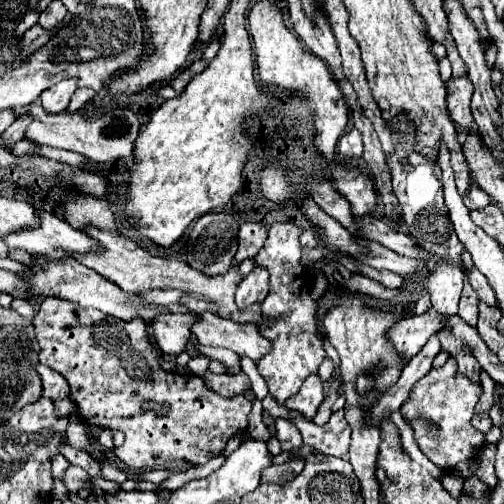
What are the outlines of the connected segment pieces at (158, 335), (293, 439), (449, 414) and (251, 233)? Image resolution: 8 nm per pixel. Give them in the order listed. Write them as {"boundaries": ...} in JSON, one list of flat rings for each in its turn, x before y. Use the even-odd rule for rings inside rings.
{"boundaries":[[[162,314,156,318,156,322,150,324,150,330,164,354,178,356,186,350,192,338,192,326,196,322,198,320,192,314]],[[284,418,276,420,276,434,274,436,280,440,282,450,292,450,292,448,302,444,302,436,300,436,298,428,292,422,284,420]],[[448,358,444,366,432,368,424,378,416,382,410,398,400,408,404,420,414,428,414,440,420,450,444,472,450,472,460,460,476,458,480,448,486,444,484,434,470,426,470,418,474,416,474,406,480,394,482,386,476,386,476,382,460,376,456,370,456,362],[426,422,436,422,440,426,440,436,436,440,428,438]],[[244,222,239,227,237,236,238,248,234,260,240,264,246,258,252,258,258,254,266,240,266,226,262,222]]]}

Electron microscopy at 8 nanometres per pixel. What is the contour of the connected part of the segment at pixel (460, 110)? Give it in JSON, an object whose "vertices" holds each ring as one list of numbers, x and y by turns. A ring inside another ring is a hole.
{"vertices":[[464,74,464,76,458,76,458,78,450,78,448,84,448,112,450,112,450,118,464,130,474,130,478,132,476,124,474,124,474,118,472,118,472,112,470,112,470,98,472,98,472,82,470,78]]}

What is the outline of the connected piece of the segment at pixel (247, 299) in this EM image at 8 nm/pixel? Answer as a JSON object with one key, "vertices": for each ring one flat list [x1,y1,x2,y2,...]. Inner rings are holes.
{"vertices":[[256,266,238,286,236,304,250,306,250,302,264,300,268,294,268,270,264,266]]}

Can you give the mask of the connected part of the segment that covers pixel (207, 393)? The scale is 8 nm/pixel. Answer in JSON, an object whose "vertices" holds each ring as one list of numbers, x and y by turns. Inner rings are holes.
{"vertices":[[46,296,40,302,40,310,36,312,32,324,36,328,36,338,40,344,40,364,50,366,68,380,70,400,78,404,80,416,90,426,114,428,124,432,126,440,120,448,114,448,114,454,134,470,154,470,166,460,206,464,210,458,222,454,232,434,248,426,248,414,252,410,252,404,242,394,224,398,212,392,200,376,166,372,158,362,158,346,152,342,148,326,140,318,130,322,114,320,112,316,100,314,100,310,84,310,72,300,64,300,60,296],[146,400,152,404,168,404,170,414,166,418,158,418,152,408,144,410]]}

